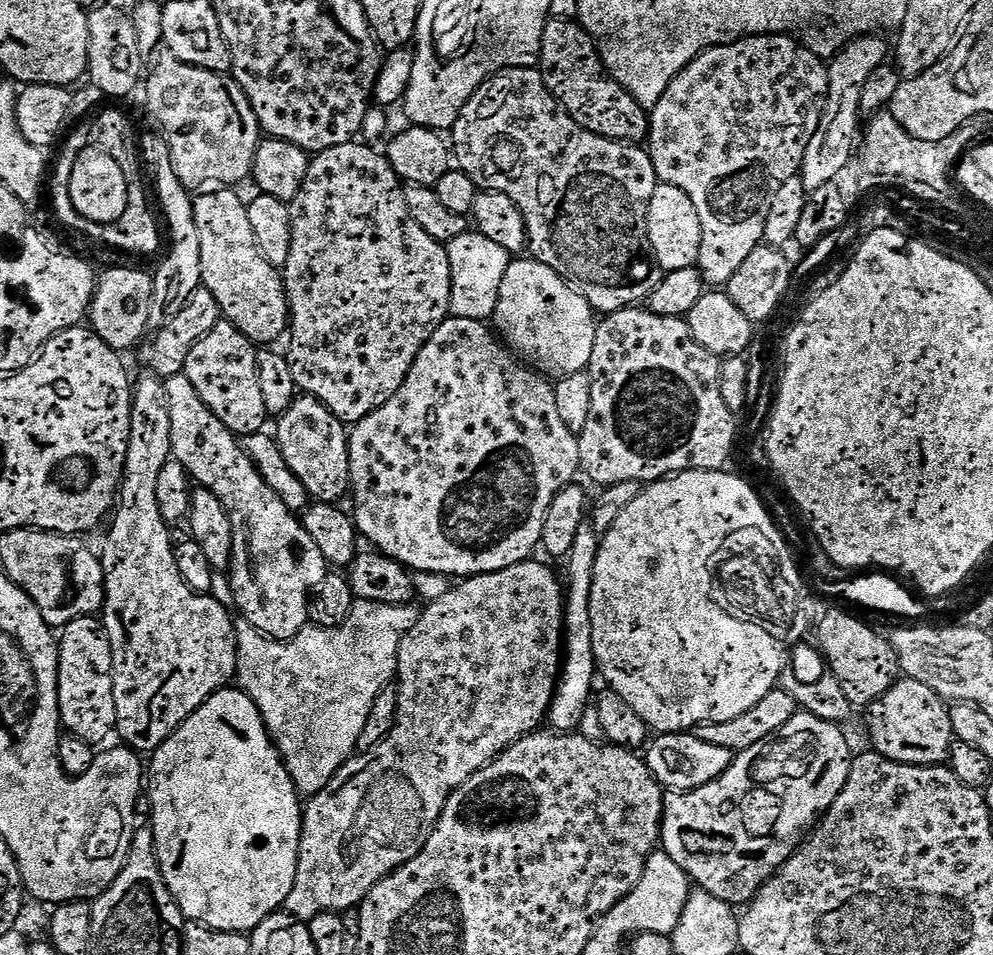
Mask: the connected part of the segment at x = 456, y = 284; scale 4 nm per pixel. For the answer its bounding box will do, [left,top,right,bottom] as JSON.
[446,230,510,321]

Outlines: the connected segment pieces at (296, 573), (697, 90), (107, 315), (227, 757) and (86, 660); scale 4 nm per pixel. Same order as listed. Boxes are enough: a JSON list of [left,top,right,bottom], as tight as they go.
[[164,375,330,640],[646,34,828,286],[90,268,152,350],[146,686,304,933],[58,616,116,743]]

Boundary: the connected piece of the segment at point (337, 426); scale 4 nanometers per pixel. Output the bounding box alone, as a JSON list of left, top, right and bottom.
[274,395,350,504]

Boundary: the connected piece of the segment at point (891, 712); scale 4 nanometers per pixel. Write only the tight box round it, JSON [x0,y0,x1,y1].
[867,678,954,768]

